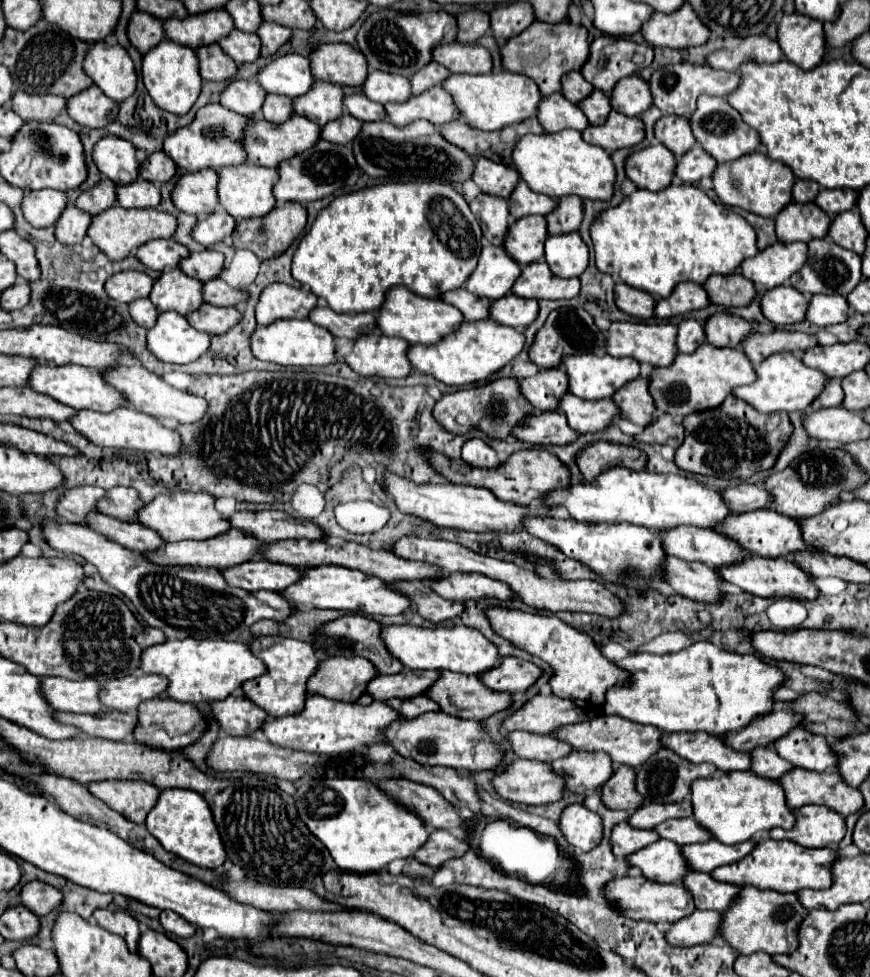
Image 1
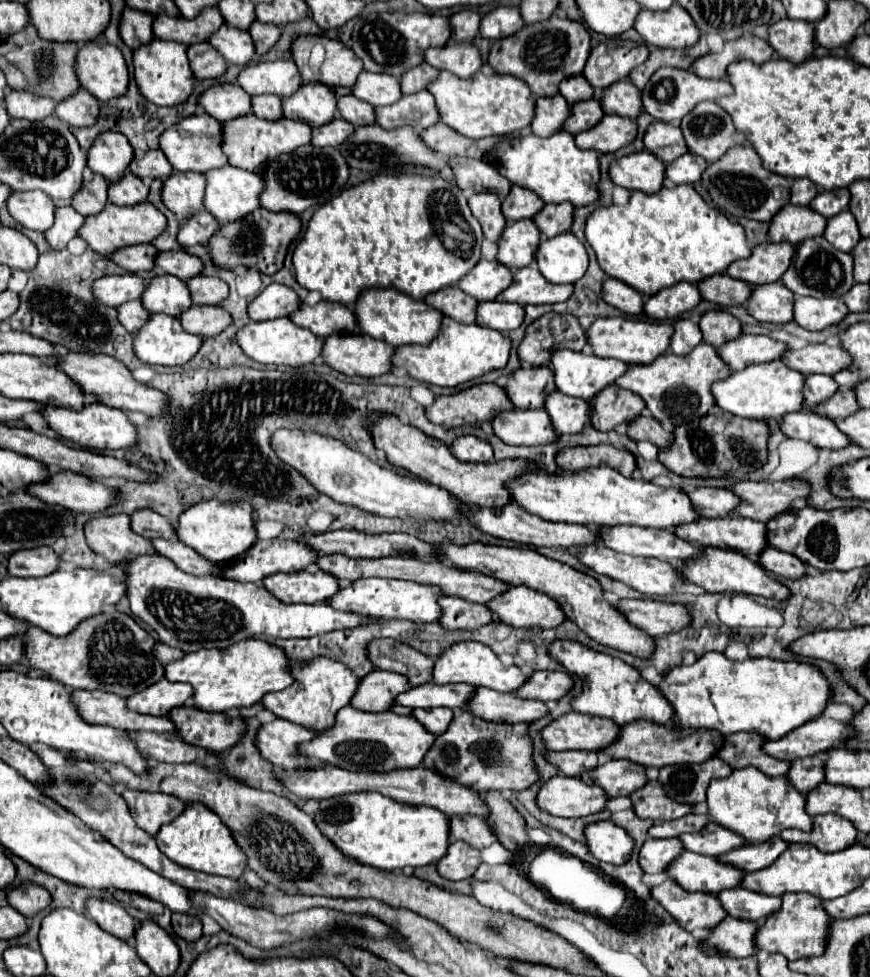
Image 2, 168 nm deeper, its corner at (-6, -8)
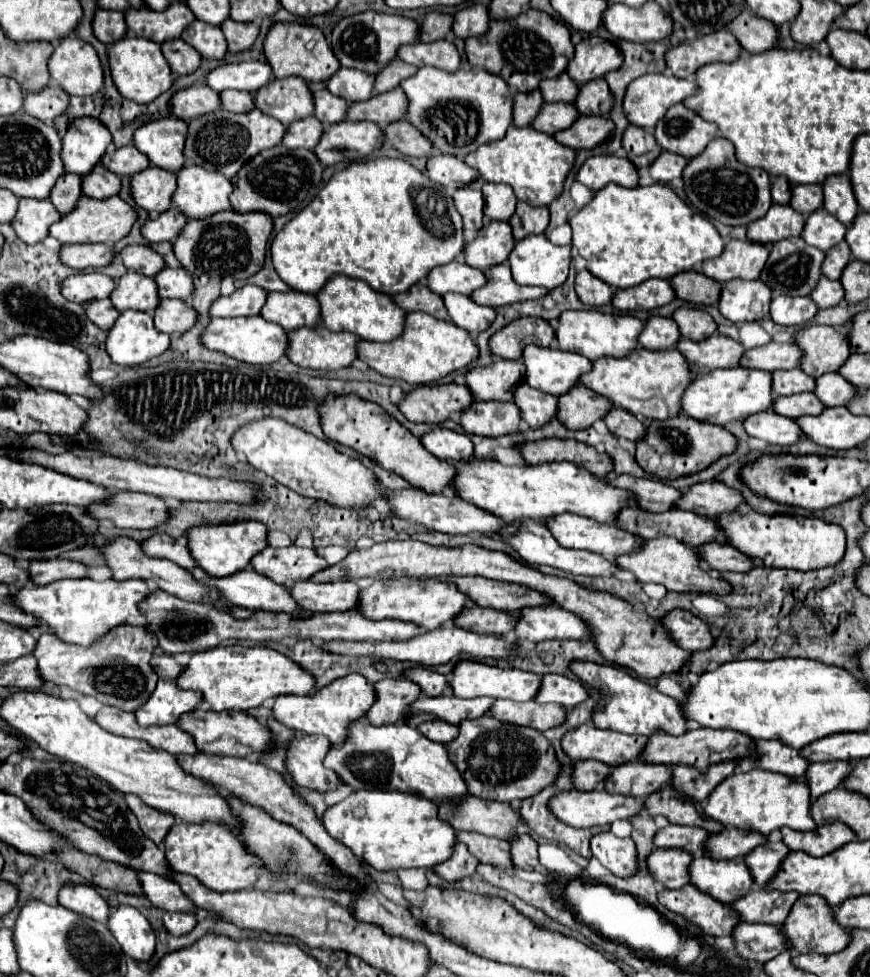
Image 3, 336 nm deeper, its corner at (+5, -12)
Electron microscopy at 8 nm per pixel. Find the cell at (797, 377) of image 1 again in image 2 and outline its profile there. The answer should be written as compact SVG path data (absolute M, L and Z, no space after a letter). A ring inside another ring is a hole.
M772 360L768 364L752 364L740 372L732 372L730 378L720 380L712 386L712 394L720 408L736 416L768 420L768 418L782 418L784 414L800 412L804 408L802 400L804 382L806 376L794 372L792 368L786 368L784 360Z

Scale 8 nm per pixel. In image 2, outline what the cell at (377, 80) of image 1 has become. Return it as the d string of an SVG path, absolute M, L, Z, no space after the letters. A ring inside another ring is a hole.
M362 72L354 84L354 96L376 108L398 102L402 98L402 92L398 88L398 78Z

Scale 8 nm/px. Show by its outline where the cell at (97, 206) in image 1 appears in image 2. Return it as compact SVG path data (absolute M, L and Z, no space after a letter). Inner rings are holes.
M94 174L90 184L84 184L82 190L72 198L72 208L82 216L94 216L102 212L108 202L108 182L100 174Z

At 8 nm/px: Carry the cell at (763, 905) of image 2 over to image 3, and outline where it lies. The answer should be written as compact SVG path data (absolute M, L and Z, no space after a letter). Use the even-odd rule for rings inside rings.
M753 888L753 892L733 902L733 908L741 914L743 922L781 926L795 904L795 898L799 898L797 892Z

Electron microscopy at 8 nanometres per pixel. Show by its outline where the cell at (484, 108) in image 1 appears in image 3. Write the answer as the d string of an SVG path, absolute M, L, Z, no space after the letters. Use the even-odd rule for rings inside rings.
M423 66L411 78L403 80L401 88L407 96L407 122L419 128L419 132L423 132L423 136L427 136L427 140L433 144L433 150L439 150L441 154L463 158L469 152L475 152L479 146L503 138L513 120L513 94L509 86L503 78L483 70L457 70L449 74L433 66Z

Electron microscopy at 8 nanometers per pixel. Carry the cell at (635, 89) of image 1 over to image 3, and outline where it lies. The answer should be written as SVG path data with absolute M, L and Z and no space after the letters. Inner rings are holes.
M595 78L579 86L579 96L575 98L573 104L577 112L583 116L591 116L591 114L607 116L613 106L613 96L609 92L607 82L603 78Z

